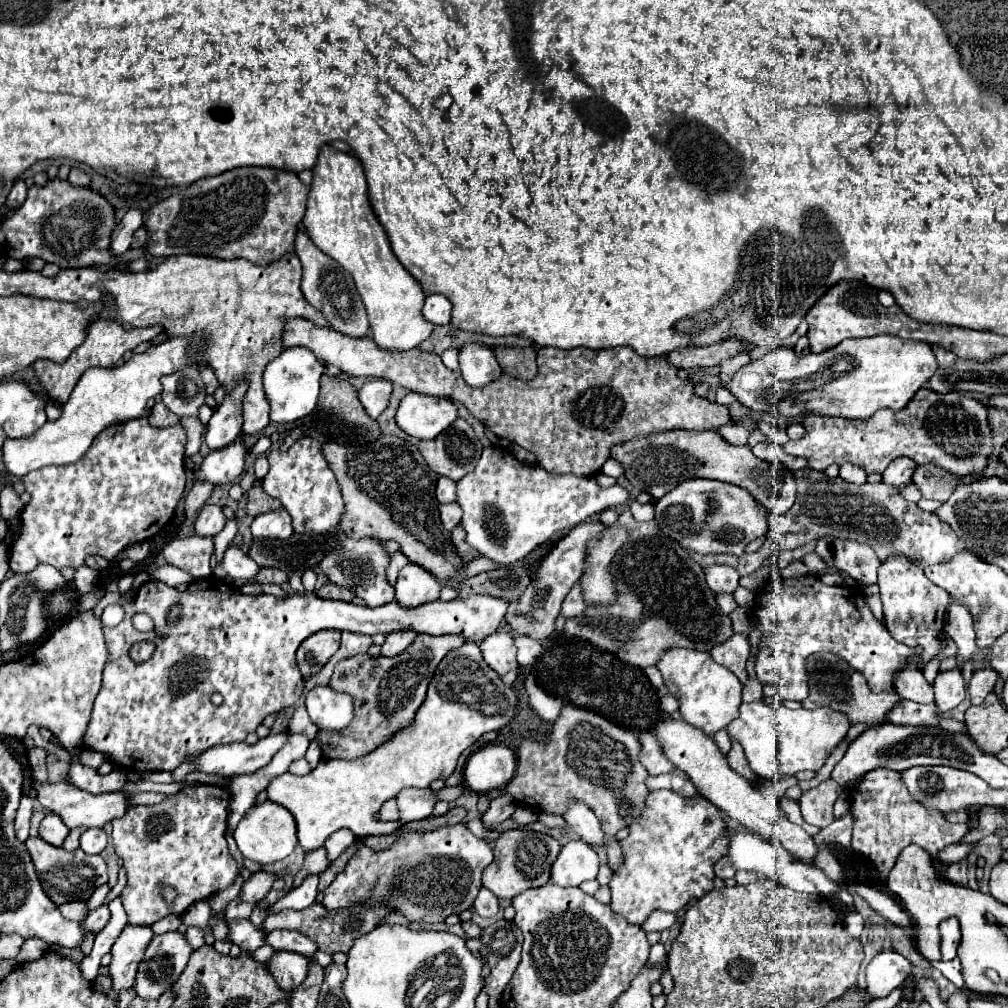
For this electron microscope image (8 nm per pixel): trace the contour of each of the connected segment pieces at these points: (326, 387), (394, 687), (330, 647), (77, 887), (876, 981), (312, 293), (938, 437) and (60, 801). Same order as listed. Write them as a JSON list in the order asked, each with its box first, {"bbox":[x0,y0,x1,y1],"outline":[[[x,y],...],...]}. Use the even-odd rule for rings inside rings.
[{"bbox":[306,374,382,446],"outline":[[[326,374],[322,376],[322,388],[320,388],[316,410],[306,418],[306,426],[314,428],[324,442],[336,442],[344,446],[370,444],[378,440],[378,436],[382,434],[378,422],[366,414],[364,406],[360,406],[360,400],[356,398],[356,388],[346,380],[338,380]]]},{"bbox":[316,634,464,760],"outline":[[[418,634],[412,646],[408,646],[402,654],[394,658],[386,658],[386,656],[372,658],[368,654],[356,654],[340,660],[330,678],[330,688],[352,696],[354,718],[346,728],[338,732],[326,732],[326,730],[318,732],[316,742],[320,744],[324,760],[332,760],[332,758],[354,760],[366,756],[374,752],[378,746],[386,744],[392,738],[392,734],[410,728],[418,708],[426,698],[426,688],[438,662],[450,650],[460,648],[462,642],[464,638],[460,636]]]},{"bbox":[296,630,342,678],"outline":[[[320,630],[300,644],[296,660],[304,678],[318,674],[322,666],[338,652],[340,636],[342,636],[340,630]]]},{"bbox":[26,838,108,904],"outline":[[[28,838],[26,848],[28,848],[28,854],[32,856],[32,864],[36,868],[36,874],[40,874],[38,880],[42,884],[42,890],[56,904],[74,902],[74,900],[88,900],[98,886],[108,882],[106,862],[102,860],[102,856],[90,856],[80,848],[74,852],[68,852],[64,848],[56,848],[52,844],[46,844],[42,838]],[[48,872],[50,872],[50,876],[42,876]]]},{"bbox":[866,950,912,998],"outline":[[[884,950],[866,968],[868,994],[872,998],[886,998],[912,974],[912,964],[902,954],[894,950]]]},{"bbox":[296,232,370,338],"outline":[[[296,232],[296,254],[302,262],[302,292],[306,296],[306,300],[324,314],[324,318],[328,320],[328,328],[338,330],[346,336],[354,336],[354,338],[362,338],[368,336],[370,324],[368,324],[368,316],[366,316],[366,308],[360,300],[360,294],[356,292],[354,280],[352,276],[330,256],[326,256],[322,250],[318,250],[312,240],[308,238],[306,232]]]},{"bbox":[784,388,992,476],"outline":[[[920,388],[916,398],[912,398],[904,410],[896,414],[892,414],[892,410],[878,410],[868,422],[806,416],[806,436],[802,440],[786,442],[784,448],[794,456],[804,456],[812,470],[826,470],[830,464],[842,466],[844,462],[850,462],[864,468],[868,474],[882,474],[894,458],[908,456],[918,464],[936,464],[950,474],[970,476],[984,470],[988,454],[992,454],[992,432],[986,414],[986,406],[974,398]]]},{"bbox":[32,780,130,828],"outline":[[[34,780],[32,788],[38,794],[36,796],[38,802],[46,810],[50,810],[52,814],[58,814],[68,828],[78,828],[78,826],[82,826],[82,828],[102,828],[106,822],[110,822],[110,818],[126,814],[126,810],[130,808],[128,800],[126,800],[126,796],[122,792],[120,794],[92,796],[92,794],[88,794],[84,790],[78,790],[68,780],[62,780],[62,782],[38,782],[38,780]]]}]

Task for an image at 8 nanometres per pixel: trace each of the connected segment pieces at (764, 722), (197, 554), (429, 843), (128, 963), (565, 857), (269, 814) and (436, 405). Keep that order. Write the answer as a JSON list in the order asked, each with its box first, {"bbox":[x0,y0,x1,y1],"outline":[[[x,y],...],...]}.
[{"bbox":[726,702,848,780],"outline":[[[750,702],[740,706],[740,718],[736,718],[736,722],[732,722],[726,730],[744,748],[750,768],[760,778],[776,780],[780,776],[792,776],[800,770],[820,770],[828,754],[844,740],[848,728],[848,716],[844,712],[832,710],[830,706],[792,710],[780,702]]]},{"bbox":[164,538,214,578],"outline":[[[174,538],[164,548],[164,558],[168,564],[188,570],[196,578],[208,578],[212,574],[210,558],[214,554],[212,538]]]},{"bbox":[322,824,494,924],"outline":[[[464,824],[430,832],[404,832],[388,850],[376,852],[360,844],[346,868],[324,890],[322,906],[328,910],[342,910],[372,898],[376,906],[392,906],[392,910],[404,914],[408,922],[438,924],[450,914],[472,908],[482,888],[482,870],[492,860],[494,854],[490,844],[476,838]]]},{"bbox":[110,926,152,992],"outline":[[[126,926],[124,932],[118,936],[118,940],[112,946],[112,962],[110,962],[110,978],[112,988],[116,992],[132,988],[136,966],[140,964],[140,958],[144,956],[144,950],[148,942],[152,940],[152,928],[150,926]]]},{"bbox":[550,840,598,886],"outline":[[[572,840],[562,846],[550,882],[556,886],[580,886],[584,880],[594,880],[598,874],[598,854],[582,840]]]},{"bbox":[234,800,298,864],"outline":[[[266,800],[262,804],[252,806],[244,814],[244,818],[238,822],[238,828],[234,830],[234,840],[236,840],[242,856],[248,860],[254,860],[260,864],[272,864],[272,862],[284,860],[298,846],[294,816],[284,806]]]},{"bbox":[396,392,458,440],"outline":[[[408,392],[396,410],[396,424],[400,430],[418,440],[436,438],[456,418],[458,408],[454,402],[418,392]]]}]

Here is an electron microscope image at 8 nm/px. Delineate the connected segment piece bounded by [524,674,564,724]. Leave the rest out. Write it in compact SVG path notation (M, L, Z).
M526 674L524 688L526 688L526 694L528 694L528 706L536 712L536 716L540 716L542 720L554 724L560 718L560 712L564 708L564 700L558 698L558 696L552 696L550 692L546 692L536 682L534 674Z

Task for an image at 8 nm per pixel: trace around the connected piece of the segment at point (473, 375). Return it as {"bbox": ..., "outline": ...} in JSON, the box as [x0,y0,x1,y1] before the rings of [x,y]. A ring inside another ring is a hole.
{"bbox":[460,342,502,386],"outline":[[[478,342],[460,348],[460,372],[470,386],[484,386],[502,374],[492,348]]]}

